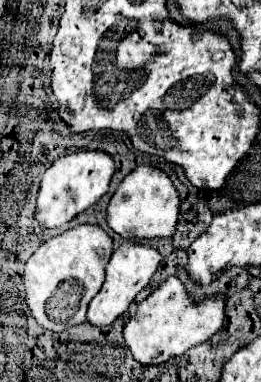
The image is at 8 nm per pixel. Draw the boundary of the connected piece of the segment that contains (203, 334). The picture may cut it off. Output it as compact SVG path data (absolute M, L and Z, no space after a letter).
M168 277L152 295L148 295L134 317L124 325L124 341L134 359L144 365L162 365L174 357L184 355L190 347L208 341L224 323L226 297L210 297L202 303L192 303L184 291L184 285L176 277Z

